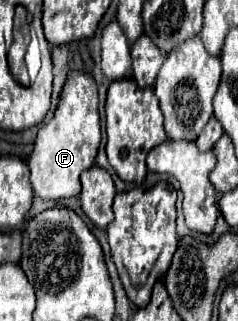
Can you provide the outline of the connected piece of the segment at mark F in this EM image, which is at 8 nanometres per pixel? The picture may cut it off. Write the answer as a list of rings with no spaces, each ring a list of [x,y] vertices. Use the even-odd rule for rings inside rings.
[[[70,72],[54,118],[38,130],[34,152],[28,160],[34,194],[42,200],[62,200],[80,194],[80,174],[94,164],[100,146],[100,116],[96,82],[86,72]]]

